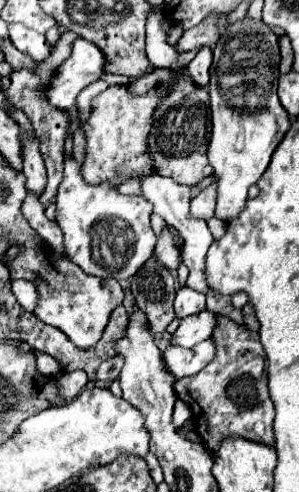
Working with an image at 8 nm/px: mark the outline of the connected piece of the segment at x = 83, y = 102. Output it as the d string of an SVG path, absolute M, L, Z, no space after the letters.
M98 80L84 88L77 97L77 106L79 113L79 128L81 128L88 119L91 111L91 102L103 91L109 87L104 80Z

